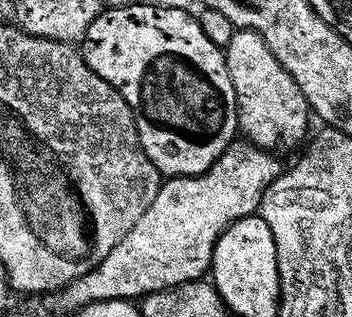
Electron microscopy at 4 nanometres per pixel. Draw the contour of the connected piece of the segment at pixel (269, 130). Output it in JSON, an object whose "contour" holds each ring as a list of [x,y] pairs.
{"contour":[[[235,29],[232,34],[225,44],[225,56],[229,79],[235,92],[235,104],[239,106],[239,129],[242,136],[258,149],[268,151],[291,149],[299,144],[302,146],[308,136],[309,106],[305,95],[301,95],[297,83],[293,83],[289,71],[277,63],[277,55],[269,51],[261,35],[252,29]]]}

